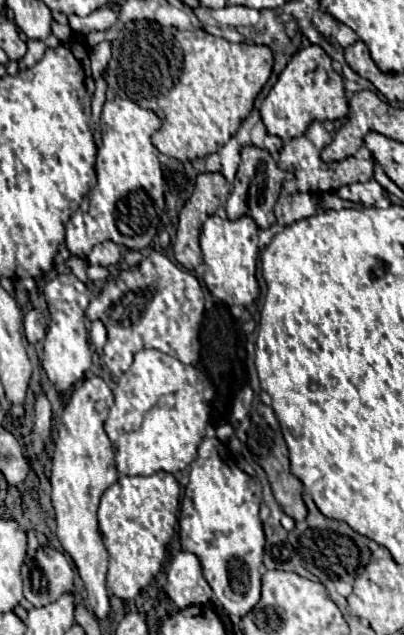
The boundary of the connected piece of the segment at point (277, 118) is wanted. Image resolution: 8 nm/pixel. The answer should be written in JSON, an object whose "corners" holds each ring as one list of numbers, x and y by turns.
{"corners":[[311,45,301,49,287,63,277,83,265,97,261,105,261,119,267,127,267,133,289,141,307,131,311,121,335,121,347,117,347,97,343,87,343,77,331,67,329,55,319,47]]}

